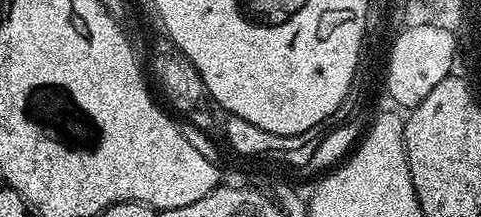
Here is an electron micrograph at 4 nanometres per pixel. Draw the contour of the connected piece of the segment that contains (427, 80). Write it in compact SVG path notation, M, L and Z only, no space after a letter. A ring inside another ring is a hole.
M408 25L393 40L389 48L389 65L385 68L385 88L401 110L411 110L439 86L454 71L453 59L459 46L444 30L434 25Z

